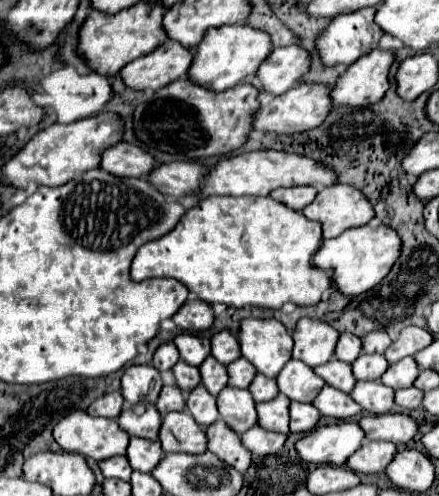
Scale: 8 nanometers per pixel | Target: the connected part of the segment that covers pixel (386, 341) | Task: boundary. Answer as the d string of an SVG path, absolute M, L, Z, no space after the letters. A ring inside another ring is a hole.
M374 330L374 332L370 332L366 338L364 338L364 352L366 354L374 354L374 352L378 352L378 354L384 354L384 350L388 348L392 344L392 340L390 340L390 336L388 336L388 332L386 330Z

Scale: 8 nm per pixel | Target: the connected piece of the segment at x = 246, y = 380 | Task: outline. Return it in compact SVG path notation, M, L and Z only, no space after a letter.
M238 358L232 364L228 364L226 368L228 368L228 376L230 376L228 384L234 388L248 388L256 374L256 368L246 358Z

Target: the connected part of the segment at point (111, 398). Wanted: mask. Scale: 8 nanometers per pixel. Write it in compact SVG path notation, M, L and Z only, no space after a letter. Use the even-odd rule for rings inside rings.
M108 392L108 394L96 398L86 412L90 412L90 416L118 418L118 414L122 412L122 406L124 406L124 396L120 392Z

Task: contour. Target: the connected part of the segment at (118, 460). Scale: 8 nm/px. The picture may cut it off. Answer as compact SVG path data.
M112 456L108 460L100 462L100 470L104 478L120 478L120 480L130 480L132 468L126 456Z

